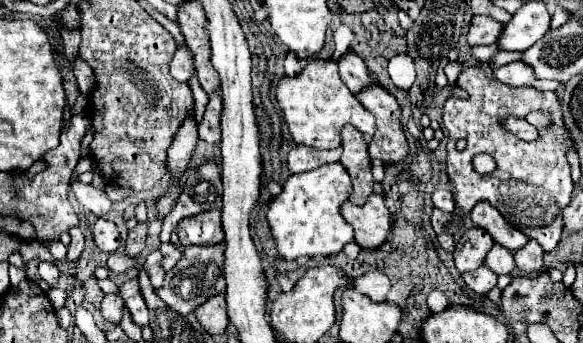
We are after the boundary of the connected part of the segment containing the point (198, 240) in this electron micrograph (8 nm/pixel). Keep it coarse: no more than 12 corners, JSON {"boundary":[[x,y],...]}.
{"boundary":[[221,212],[183,218],[177,234],[183,246],[223,240]]}

